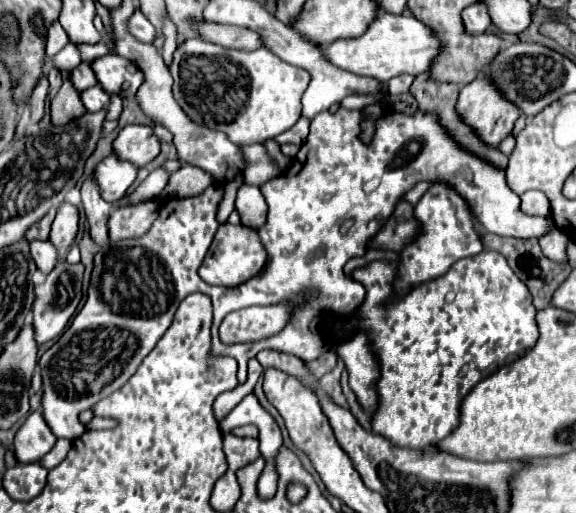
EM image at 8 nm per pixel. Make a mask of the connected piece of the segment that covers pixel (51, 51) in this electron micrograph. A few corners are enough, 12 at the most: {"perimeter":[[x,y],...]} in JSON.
{"perimeter":[[54,21],[48,29],[46,55],[56,55],[68,35]]}

